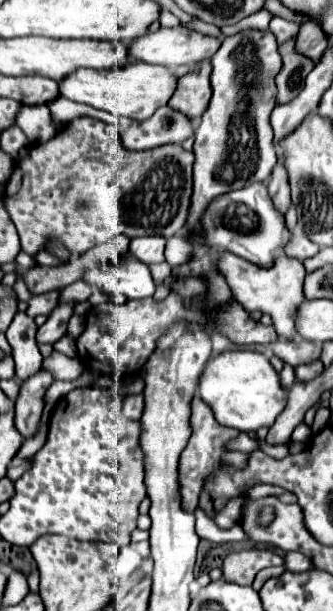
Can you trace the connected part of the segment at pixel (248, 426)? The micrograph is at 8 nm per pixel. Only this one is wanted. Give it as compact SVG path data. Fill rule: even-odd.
M225 351L213 357L199 379L197 393L213 409L215 419L223 427L233 427L241 433L251 433L261 427L269 429L289 399L289 389L281 385L279 373L259 351Z

